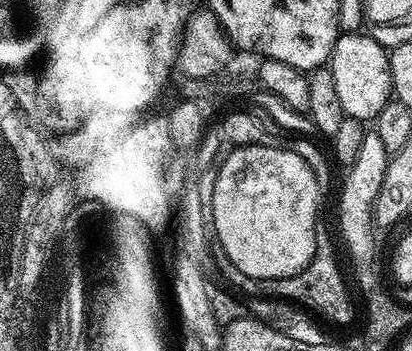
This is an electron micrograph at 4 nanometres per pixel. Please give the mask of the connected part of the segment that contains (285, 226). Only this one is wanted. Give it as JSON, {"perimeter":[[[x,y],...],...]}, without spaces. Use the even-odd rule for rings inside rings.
{"perimeter":[[[273,143],[262,145],[247,145],[241,148],[234,148],[233,154],[226,159],[217,169],[218,178],[215,179],[214,189],[214,223],[217,232],[216,244],[225,252],[226,258],[231,259],[231,263],[243,272],[244,275],[253,277],[254,282],[266,281],[267,279],[283,279],[303,271],[311,263],[311,259],[317,250],[317,235],[319,226],[317,226],[317,198],[319,192],[316,187],[315,175],[311,167],[305,162],[297,151],[292,149],[276,149]]]}

